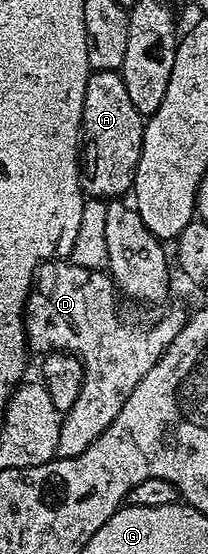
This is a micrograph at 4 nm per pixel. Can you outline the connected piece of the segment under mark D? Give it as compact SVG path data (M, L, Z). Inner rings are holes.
M50 260L41 263L37 271L33 273L33 289L30 290L29 299L25 302L25 337L28 345L32 349L34 346L35 349L41 350L40 352L68 352L74 356L79 356L81 363L85 366L83 368L83 388L79 388L79 400L75 400L75 404L71 404L71 408L64 411L61 419L61 431L59 432L56 457L70 458L71 456L79 456L79 452L85 452L99 436L103 436L103 432L111 424L111 420L115 420L115 416L119 416L119 408L123 408L123 404L127 404L127 396L131 396L131 392L135 392L135 384L139 384L139 380L143 380L143 376L147 376L147 372L151 372L151 368L155 368L155 364L161 358L161 353L173 343L175 336L179 336L179 332L185 326L186 311L181 311L177 306L163 311L154 322L144 322L141 318L125 318L124 312L121 311L120 301L122 302L122 299L119 297L117 286L105 270L83 268L79 264L72 262L72 260Z

